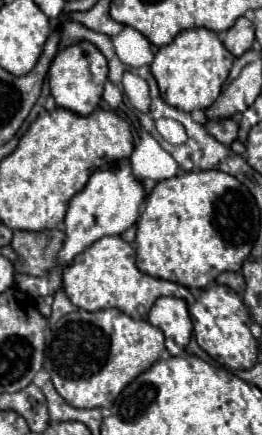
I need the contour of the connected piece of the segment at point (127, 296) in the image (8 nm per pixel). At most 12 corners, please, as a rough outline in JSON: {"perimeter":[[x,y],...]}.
{"perimeter":[[104,236],[62,274],[74,306],[146,320],[176,282],[134,264],[134,248]]}

